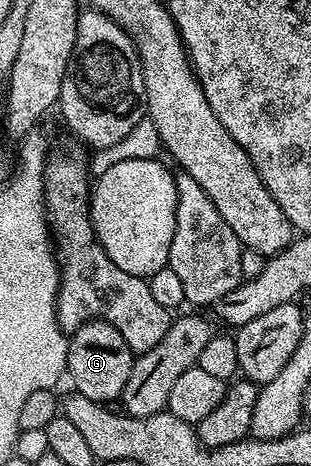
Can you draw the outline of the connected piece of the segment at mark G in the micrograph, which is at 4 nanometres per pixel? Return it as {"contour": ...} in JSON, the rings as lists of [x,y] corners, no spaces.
{"contour":[[[89,321],[69,334],[66,347],[66,373],[77,393],[93,401],[114,403],[121,398],[124,383],[132,375],[136,354],[124,343],[124,335],[107,321]]]}

